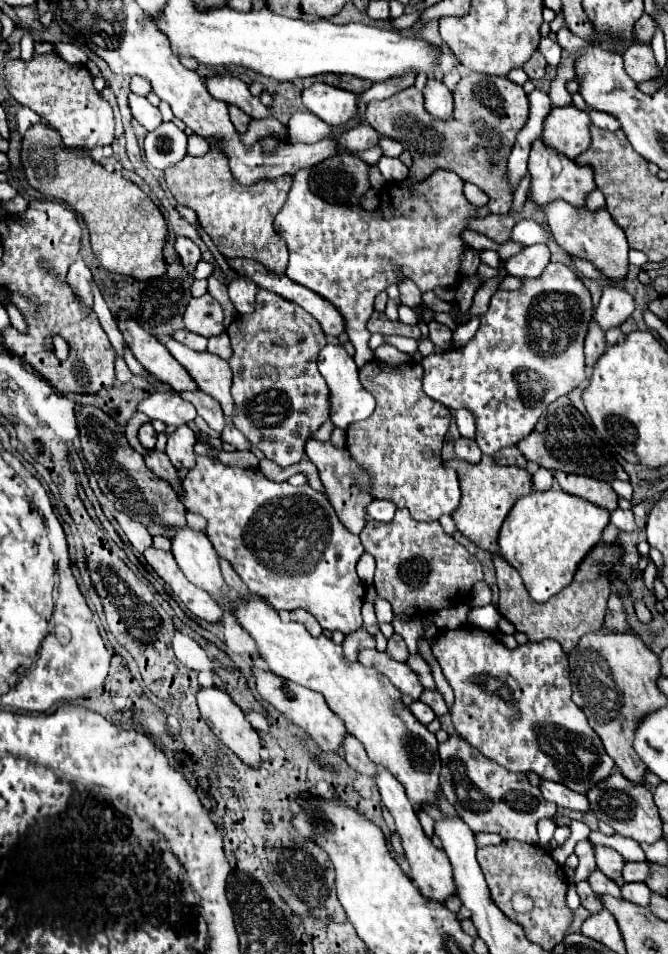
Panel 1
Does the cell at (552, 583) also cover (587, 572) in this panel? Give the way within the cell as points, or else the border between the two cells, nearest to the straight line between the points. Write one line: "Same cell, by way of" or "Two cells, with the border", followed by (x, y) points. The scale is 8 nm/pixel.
Two cells, with the border (545, 602), (548, 602), (552, 596), (556, 596), (556, 594), (559, 594), (566, 586), (572, 583), (577, 567), (582, 563), (585, 555), (589, 553)

